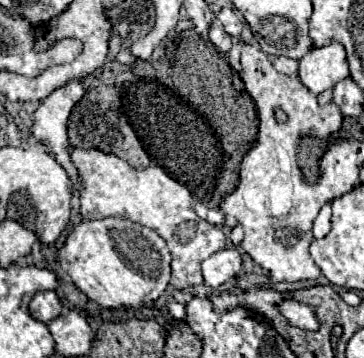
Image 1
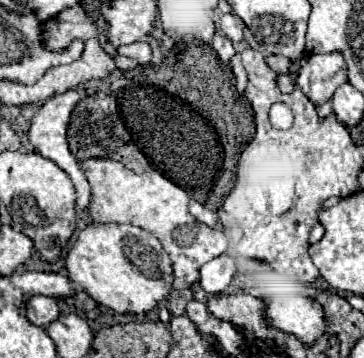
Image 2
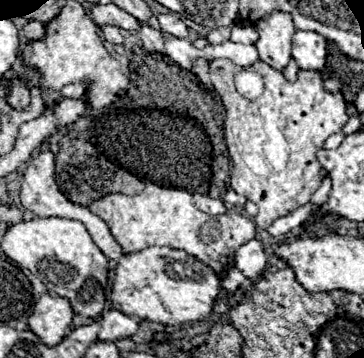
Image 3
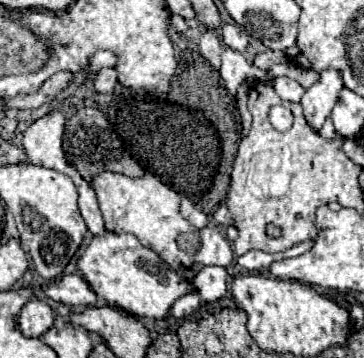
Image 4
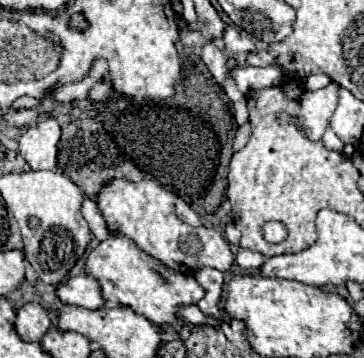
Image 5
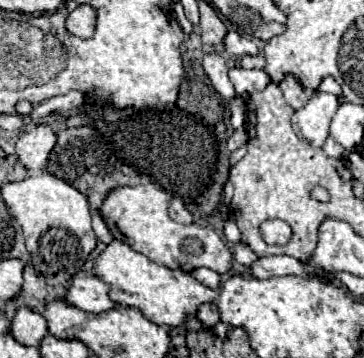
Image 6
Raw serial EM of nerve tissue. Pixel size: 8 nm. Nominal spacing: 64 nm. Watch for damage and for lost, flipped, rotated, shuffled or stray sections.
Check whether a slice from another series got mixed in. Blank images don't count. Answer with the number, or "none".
none

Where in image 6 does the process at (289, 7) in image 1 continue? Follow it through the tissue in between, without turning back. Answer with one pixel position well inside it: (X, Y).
(241, 0)

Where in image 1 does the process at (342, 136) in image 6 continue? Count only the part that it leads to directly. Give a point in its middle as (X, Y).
(347, 94)

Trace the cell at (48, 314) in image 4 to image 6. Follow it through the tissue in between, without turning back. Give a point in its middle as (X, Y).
(29, 328)

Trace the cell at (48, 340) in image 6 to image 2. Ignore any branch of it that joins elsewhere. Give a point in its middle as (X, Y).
(73, 339)

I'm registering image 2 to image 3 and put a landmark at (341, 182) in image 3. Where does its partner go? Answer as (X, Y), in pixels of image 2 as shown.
(328, 243)

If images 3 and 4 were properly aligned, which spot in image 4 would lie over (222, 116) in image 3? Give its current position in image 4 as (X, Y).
(243, 136)

